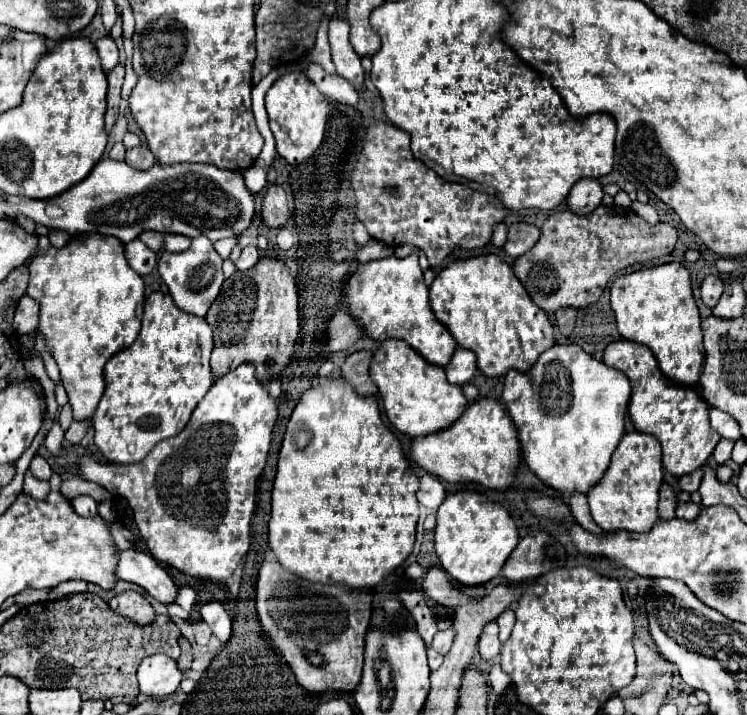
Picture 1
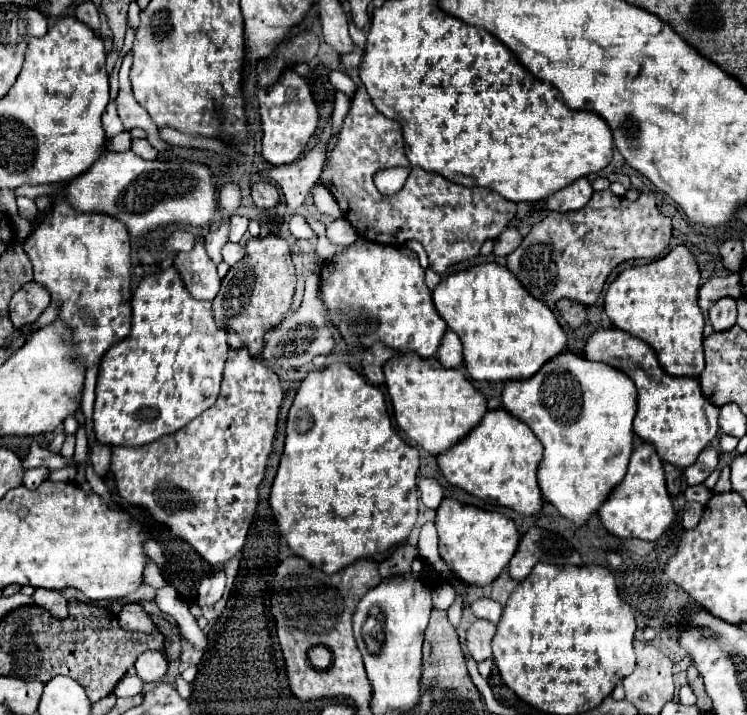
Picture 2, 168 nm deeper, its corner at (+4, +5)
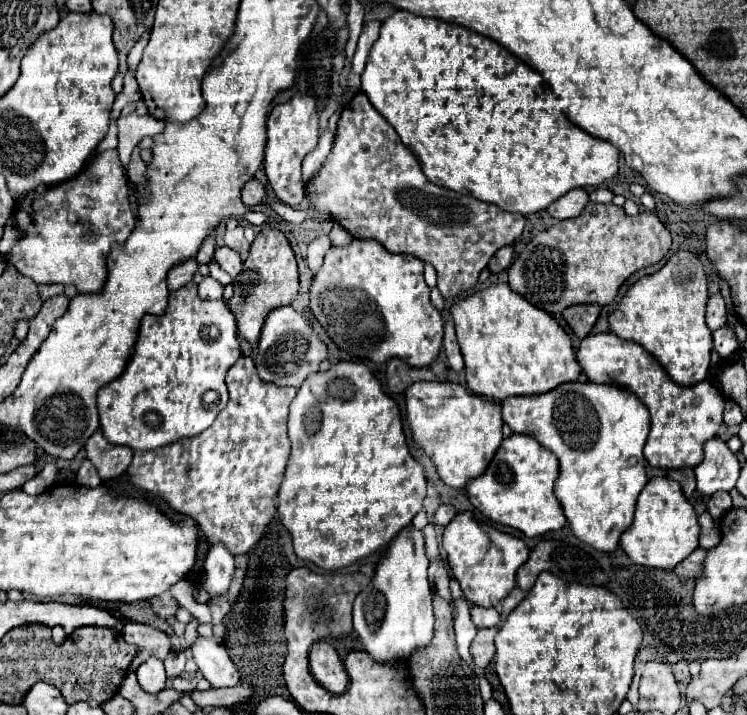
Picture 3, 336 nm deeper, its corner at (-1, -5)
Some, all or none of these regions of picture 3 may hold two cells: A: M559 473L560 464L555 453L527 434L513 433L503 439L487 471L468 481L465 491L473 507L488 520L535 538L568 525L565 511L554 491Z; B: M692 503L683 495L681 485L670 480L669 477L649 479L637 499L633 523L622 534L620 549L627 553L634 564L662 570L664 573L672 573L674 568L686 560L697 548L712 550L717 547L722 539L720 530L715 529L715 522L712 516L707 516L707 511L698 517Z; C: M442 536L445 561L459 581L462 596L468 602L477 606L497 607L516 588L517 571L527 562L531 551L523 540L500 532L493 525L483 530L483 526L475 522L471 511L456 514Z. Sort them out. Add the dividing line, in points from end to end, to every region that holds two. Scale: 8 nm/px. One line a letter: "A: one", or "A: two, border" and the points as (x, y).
A: one
B: two, border (699, 517), (700, 532), (700, 547)
C: one

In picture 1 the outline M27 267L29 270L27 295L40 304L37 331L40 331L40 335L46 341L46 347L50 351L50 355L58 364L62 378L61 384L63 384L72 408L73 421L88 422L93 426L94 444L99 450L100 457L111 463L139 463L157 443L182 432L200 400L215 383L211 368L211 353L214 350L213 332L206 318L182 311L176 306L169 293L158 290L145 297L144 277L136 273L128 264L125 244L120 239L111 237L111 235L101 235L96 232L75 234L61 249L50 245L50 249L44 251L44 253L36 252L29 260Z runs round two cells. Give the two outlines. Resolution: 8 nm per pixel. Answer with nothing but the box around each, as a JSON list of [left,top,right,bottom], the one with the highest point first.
[[27,233,144,424],[90,290,215,463]]

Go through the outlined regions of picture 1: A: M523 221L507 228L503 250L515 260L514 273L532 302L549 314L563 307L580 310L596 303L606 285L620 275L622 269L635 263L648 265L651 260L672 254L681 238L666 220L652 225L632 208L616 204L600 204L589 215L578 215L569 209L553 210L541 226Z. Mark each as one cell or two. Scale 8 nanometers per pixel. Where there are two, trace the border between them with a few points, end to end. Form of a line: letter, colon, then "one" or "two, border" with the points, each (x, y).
A: two, border (539, 226), (539, 237), (536, 242), (514, 259)

